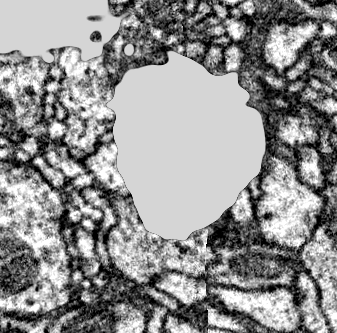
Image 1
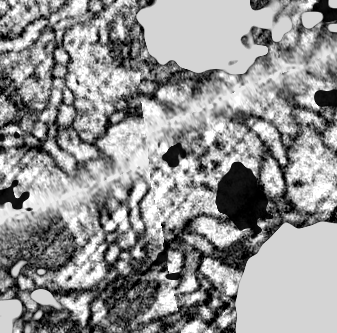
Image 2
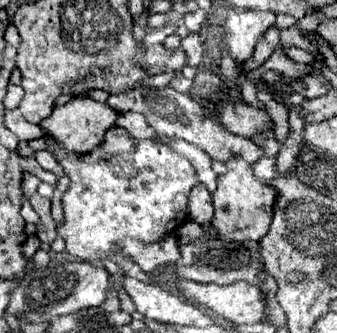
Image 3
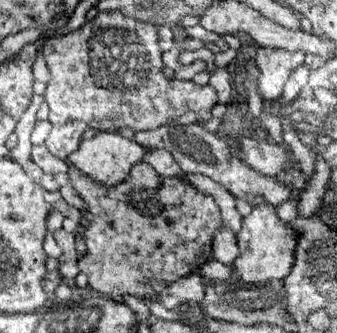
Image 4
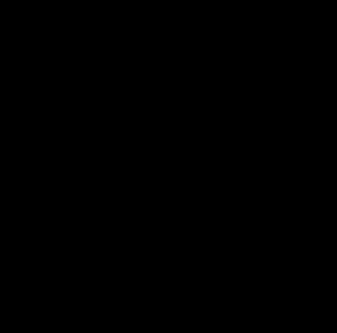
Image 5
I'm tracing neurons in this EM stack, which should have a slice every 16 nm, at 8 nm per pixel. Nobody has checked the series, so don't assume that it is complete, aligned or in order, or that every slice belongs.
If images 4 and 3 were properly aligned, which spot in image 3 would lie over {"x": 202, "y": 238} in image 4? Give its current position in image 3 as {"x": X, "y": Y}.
{"x": 178, "y": 200}

